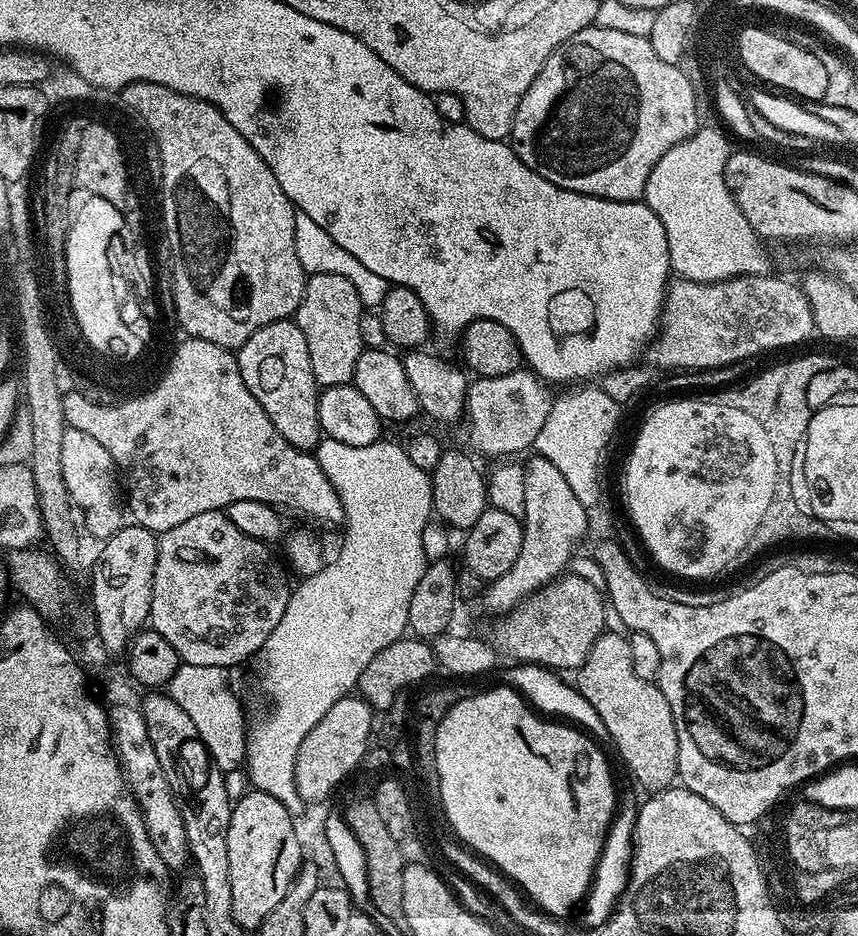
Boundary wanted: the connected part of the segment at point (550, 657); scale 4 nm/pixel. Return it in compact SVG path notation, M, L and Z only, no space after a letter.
M561 574L503 613L492 628L490 643L497 653L505 652L516 662L543 664L553 670L575 670L584 665L590 646L605 631L604 608L606 612L606 596L601 589L590 586L581 576Z

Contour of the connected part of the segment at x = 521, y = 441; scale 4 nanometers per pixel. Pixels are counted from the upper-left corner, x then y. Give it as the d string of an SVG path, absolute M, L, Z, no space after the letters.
M531 370L502 374L502 378L482 376L473 379L468 385L463 415L463 419L468 420L471 451L481 452L484 456L500 456L496 458L512 458L515 452L527 453L535 445L536 435L552 409L554 396L547 390L540 377Z

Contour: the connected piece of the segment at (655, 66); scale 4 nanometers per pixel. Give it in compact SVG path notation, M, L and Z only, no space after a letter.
M595 26L583 28L581 32L571 36L557 52L550 54L550 58L534 78L530 90L526 90L522 102L518 102L518 110L514 114L510 133L510 143L518 154L518 158L522 162L526 162L526 166L530 166L530 170L542 174L542 178L546 178L546 182L554 182L554 186L562 186L566 190L574 190L578 194L590 194L618 202L639 201L643 197L644 187L650 178L650 170L654 170L654 166L658 166L658 160L662 158L662 154L666 154L666 150L678 146L683 140L695 134L698 127L696 98L698 99L698 91L683 70L670 62L662 62L662 58L658 58L658 54L654 54L654 46L650 46L646 36L622 34L622 30L606 30Z

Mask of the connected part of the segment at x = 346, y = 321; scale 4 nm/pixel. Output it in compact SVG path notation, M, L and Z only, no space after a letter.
M311 274L305 279L302 302L294 317L297 326L306 334L306 350L310 350L310 366L321 389L352 384L354 366L364 353L360 320L365 306L358 298L358 290L339 274Z

